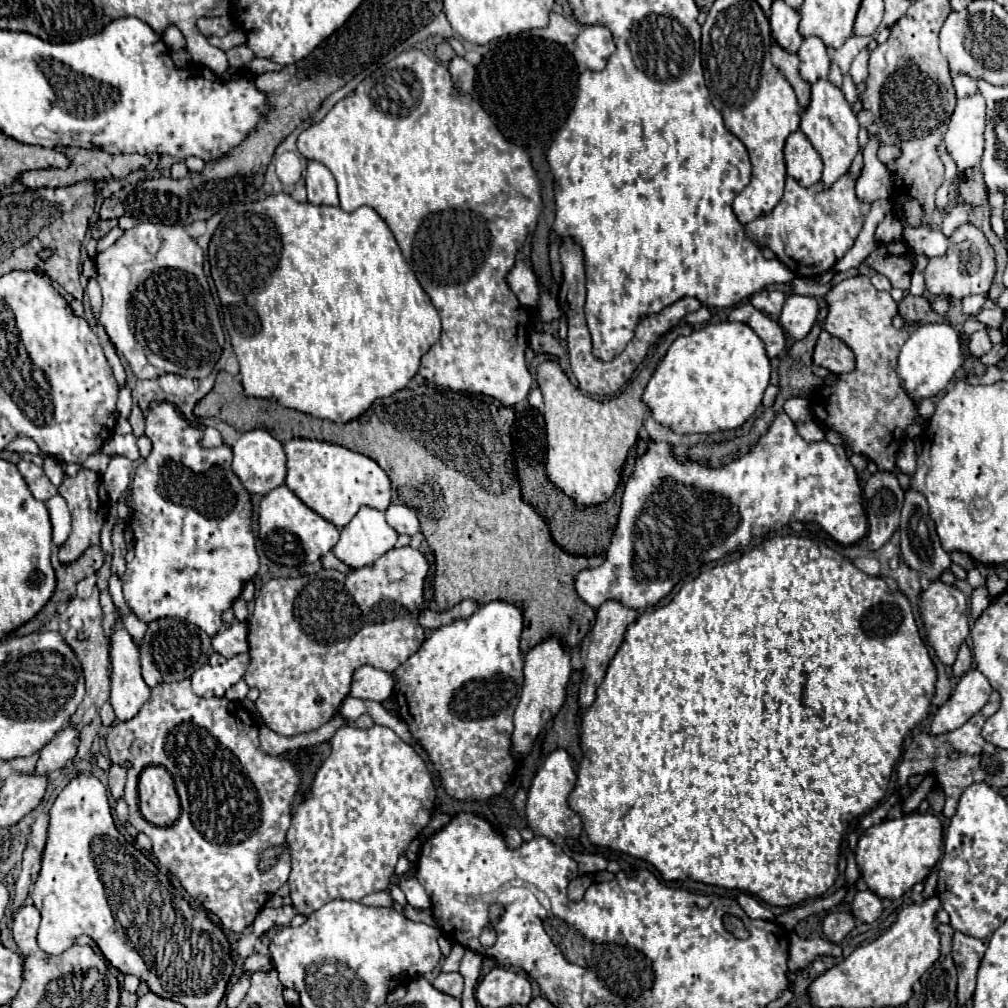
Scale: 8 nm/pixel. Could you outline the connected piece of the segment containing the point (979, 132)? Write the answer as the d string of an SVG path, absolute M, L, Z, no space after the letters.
M976 91L974 95L962 97L950 117L944 143L954 157L958 171L976 167L982 159L984 149L984 127L986 127L986 101Z

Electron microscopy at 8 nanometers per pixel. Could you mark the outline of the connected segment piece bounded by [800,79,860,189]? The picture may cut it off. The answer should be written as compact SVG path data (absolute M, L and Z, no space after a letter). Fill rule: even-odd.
M818 79L812 85L812 99L810 105L802 113L802 125L800 129L806 133L814 149L824 161L824 173L822 173L822 183L824 189L828 189L840 175L844 175L854 161L858 153L858 119L852 111L852 105L846 101L844 93L840 87L836 87L830 79Z

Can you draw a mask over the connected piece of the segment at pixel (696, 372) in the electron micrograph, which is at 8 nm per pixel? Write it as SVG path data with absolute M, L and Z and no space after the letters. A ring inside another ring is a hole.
M722 321L708 323L702 329L696 329L692 335L678 337L654 371L642 399L650 407L652 417L676 433L714 433L736 429L748 421L754 415L756 407L762 403L762 393L768 383L770 359L766 355L764 341L742 321Z

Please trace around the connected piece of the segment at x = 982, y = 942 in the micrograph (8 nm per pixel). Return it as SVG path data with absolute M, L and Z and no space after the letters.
M958 931L954 933L952 957L958 969L958 1005L962 1005L974 995L976 975L986 947L988 947L988 939L976 939Z

